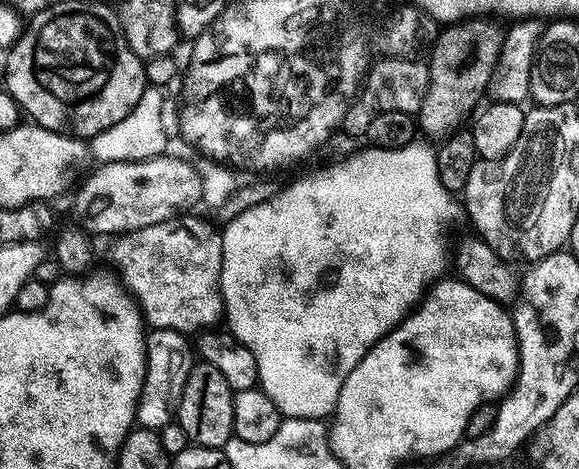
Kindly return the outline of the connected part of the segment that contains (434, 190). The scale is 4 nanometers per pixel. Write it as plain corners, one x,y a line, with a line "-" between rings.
413,141
407,144
406,147
375,147
373,145
367,146
367,151
358,151
355,155
347,157
343,163
334,163
327,171
318,171
315,175
306,175
303,179
298,179
295,183
290,183
287,187
283,186
274,196
271,201
262,203
258,207
248,208
246,211
240,213
238,216
229,220
227,227
222,231
222,244
225,249
225,257
222,262
222,276
223,276
223,294
225,295
224,313
227,322
230,321
229,330
232,332
233,338
237,340
241,346
245,347
247,351
253,355
258,363
258,383
261,390
270,395
275,404
279,407
283,416
300,416
302,418
322,419
329,416
334,410
334,406
338,403
338,394
344,385
344,381
348,377
348,373
352,373
352,369
356,369
356,365
360,365
362,358
380,342
380,340
387,335
389,331
394,330
407,315
413,312
414,308
422,302
424,292
435,281
443,278
447,274
446,259
448,263
448,251
446,255
446,226
457,217
458,211
460,215
460,203
456,200
455,192
449,191
440,181
440,173
438,172
438,156
433,146
429,147
426,143
420,141

